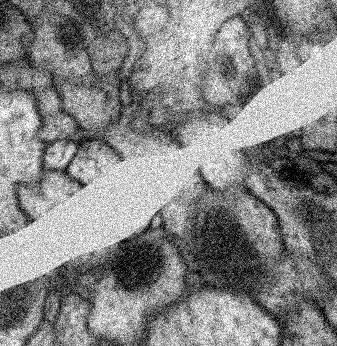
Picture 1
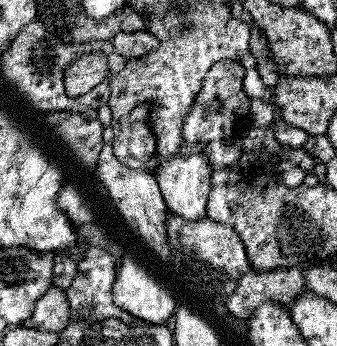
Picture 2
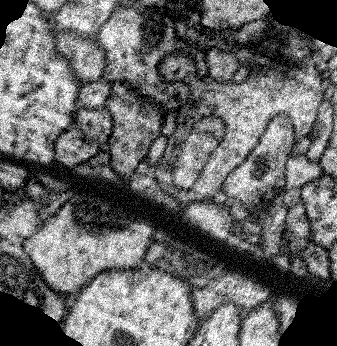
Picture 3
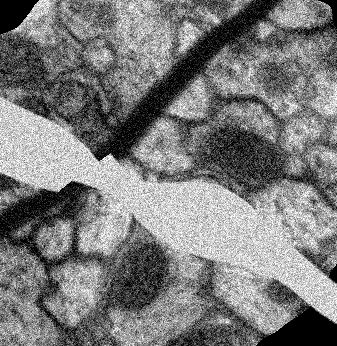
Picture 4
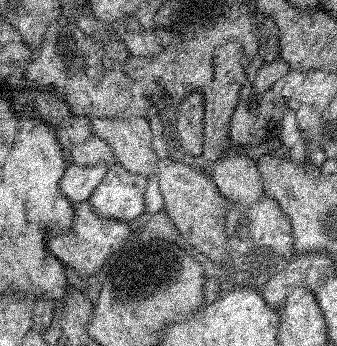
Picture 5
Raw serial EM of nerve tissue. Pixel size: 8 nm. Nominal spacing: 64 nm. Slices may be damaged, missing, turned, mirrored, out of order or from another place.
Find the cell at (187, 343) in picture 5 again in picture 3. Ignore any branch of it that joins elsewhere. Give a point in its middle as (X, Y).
(147, 318)

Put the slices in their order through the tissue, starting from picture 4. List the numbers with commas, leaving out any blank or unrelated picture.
4, 1, 2, 3, 5

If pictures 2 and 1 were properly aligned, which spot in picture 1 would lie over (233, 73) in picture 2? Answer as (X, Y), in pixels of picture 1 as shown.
(240, 34)

